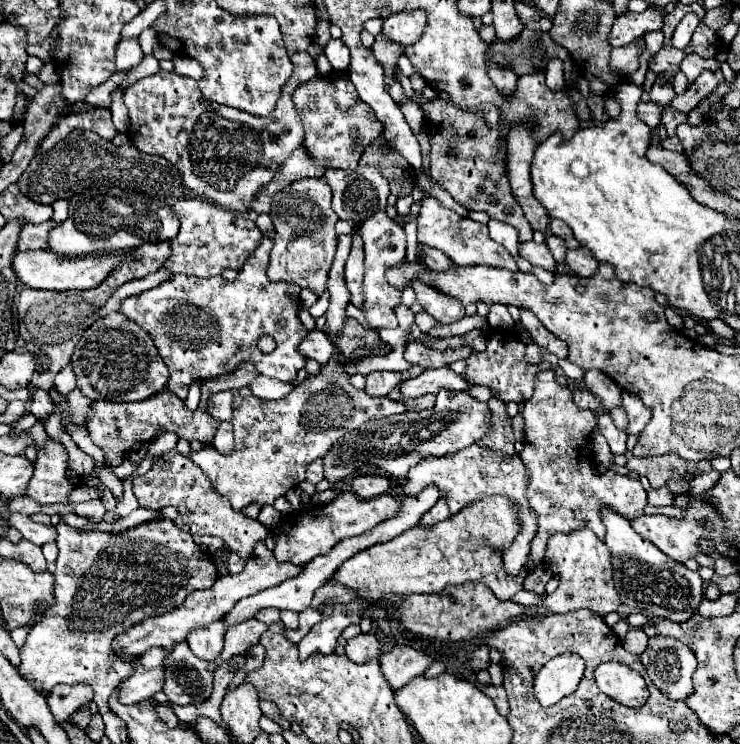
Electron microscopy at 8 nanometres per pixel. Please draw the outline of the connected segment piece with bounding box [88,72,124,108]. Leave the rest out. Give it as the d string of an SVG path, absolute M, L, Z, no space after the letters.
M124 72L112 74L106 82L98 84L98 88L94 88L94 90L88 94L88 104L110 108L110 96L112 96L112 92L116 90L116 86L122 82L122 78L124 78Z

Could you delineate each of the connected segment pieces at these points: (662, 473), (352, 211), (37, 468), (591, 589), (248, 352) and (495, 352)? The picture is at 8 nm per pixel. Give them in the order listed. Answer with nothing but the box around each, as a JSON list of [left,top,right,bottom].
[[626,452,710,488],[324,166,390,224],[28,440,74,504],[544,528,620,616],[120,236,308,400],[462,330,544,402]]

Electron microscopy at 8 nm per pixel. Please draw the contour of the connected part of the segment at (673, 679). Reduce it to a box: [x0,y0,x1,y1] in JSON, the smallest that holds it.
[640,636,696,700]

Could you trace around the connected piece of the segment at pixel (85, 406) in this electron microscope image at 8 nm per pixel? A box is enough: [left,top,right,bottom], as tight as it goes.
[50,388,94,430]

